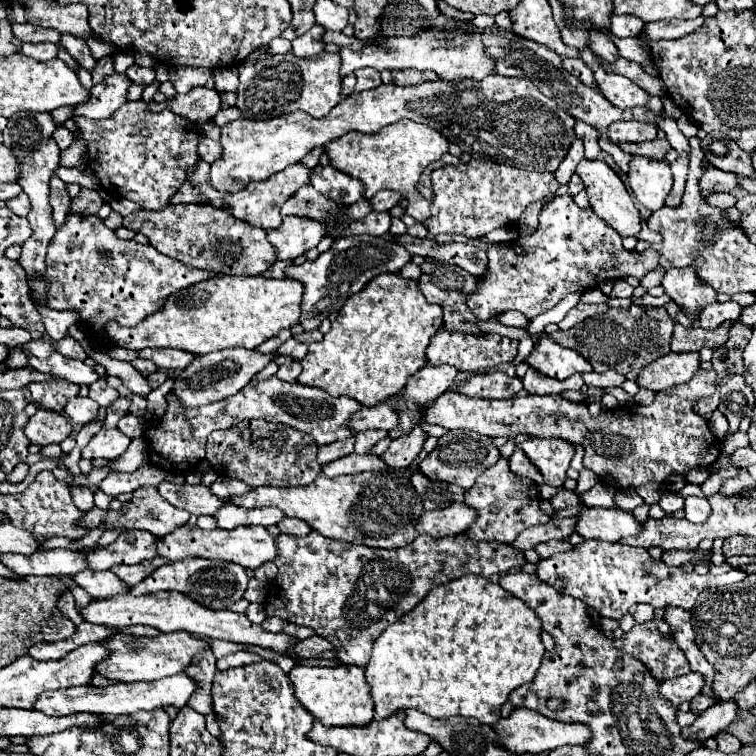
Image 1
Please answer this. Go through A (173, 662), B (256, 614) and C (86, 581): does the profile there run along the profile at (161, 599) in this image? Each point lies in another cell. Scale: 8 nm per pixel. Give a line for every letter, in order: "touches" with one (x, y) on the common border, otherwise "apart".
A: touches (175, 631)
B: touches (250, 620)
C: touches (111, 596)

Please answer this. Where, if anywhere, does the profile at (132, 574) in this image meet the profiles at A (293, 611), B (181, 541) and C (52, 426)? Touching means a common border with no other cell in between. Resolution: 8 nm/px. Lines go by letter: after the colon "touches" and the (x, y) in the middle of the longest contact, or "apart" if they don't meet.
A: apart
B: touches (163, 557)
C: apart

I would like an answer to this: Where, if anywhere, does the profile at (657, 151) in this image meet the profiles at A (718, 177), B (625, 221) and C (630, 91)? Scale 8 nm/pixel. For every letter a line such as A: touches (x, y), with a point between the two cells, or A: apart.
A: apart
B: apart
C: apart

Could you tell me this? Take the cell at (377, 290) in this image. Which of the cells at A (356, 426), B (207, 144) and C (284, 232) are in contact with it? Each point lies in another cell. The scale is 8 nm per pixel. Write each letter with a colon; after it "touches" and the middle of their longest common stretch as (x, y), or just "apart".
A: touches (374, 406)
B: apart
C: apart

